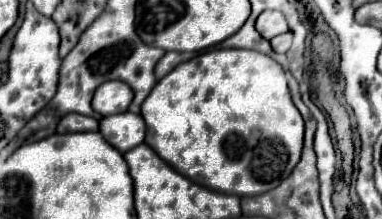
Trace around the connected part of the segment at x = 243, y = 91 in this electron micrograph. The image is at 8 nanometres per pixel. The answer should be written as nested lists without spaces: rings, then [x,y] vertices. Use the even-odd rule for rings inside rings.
[[[221,48],[181,62],[155,84],[141,106],[141,116],[147,124],[145,144],[179,174],[217,192],[235,196],[269,192],[291,174],[301,158],[303,118],[291,100],[285,72],[273,58],[255,50]]]

